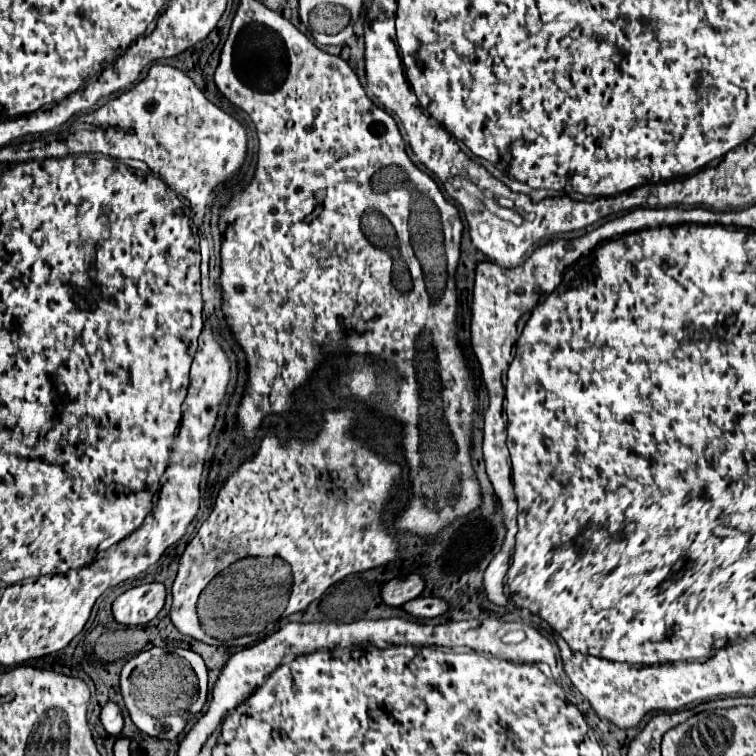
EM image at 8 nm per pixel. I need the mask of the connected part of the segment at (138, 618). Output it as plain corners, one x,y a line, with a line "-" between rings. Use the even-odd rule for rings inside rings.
160,582
136,586
120,594
112,604
116,622
126,626
144,626
162,610
166,602
166,588

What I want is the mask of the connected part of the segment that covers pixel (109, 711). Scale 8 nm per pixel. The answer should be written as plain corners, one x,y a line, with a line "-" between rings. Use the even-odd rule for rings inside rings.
108,702
102,708
100,720
102,720
102,726
106,728
106,732
112,734
112,736
118,736
120,730
122,730
122,726
124,726
124,718
122,718
122,712
120,712
120,708
118,708
116,702

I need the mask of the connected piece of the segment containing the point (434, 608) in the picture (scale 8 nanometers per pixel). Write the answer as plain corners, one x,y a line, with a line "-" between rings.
418,596
410,602
406,602
402,606
408,614
416,616
416,618
436,618
442,616
448,610
448,604
440,598
426,598
426,596

